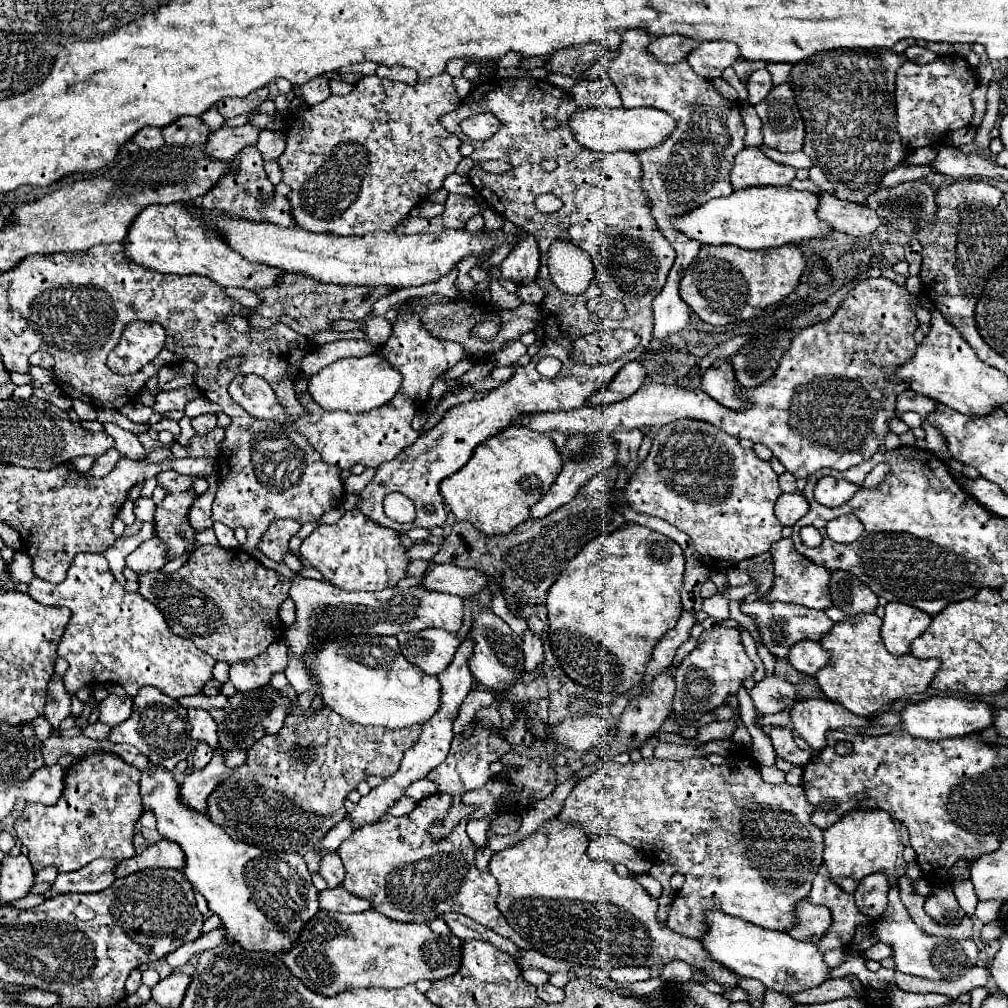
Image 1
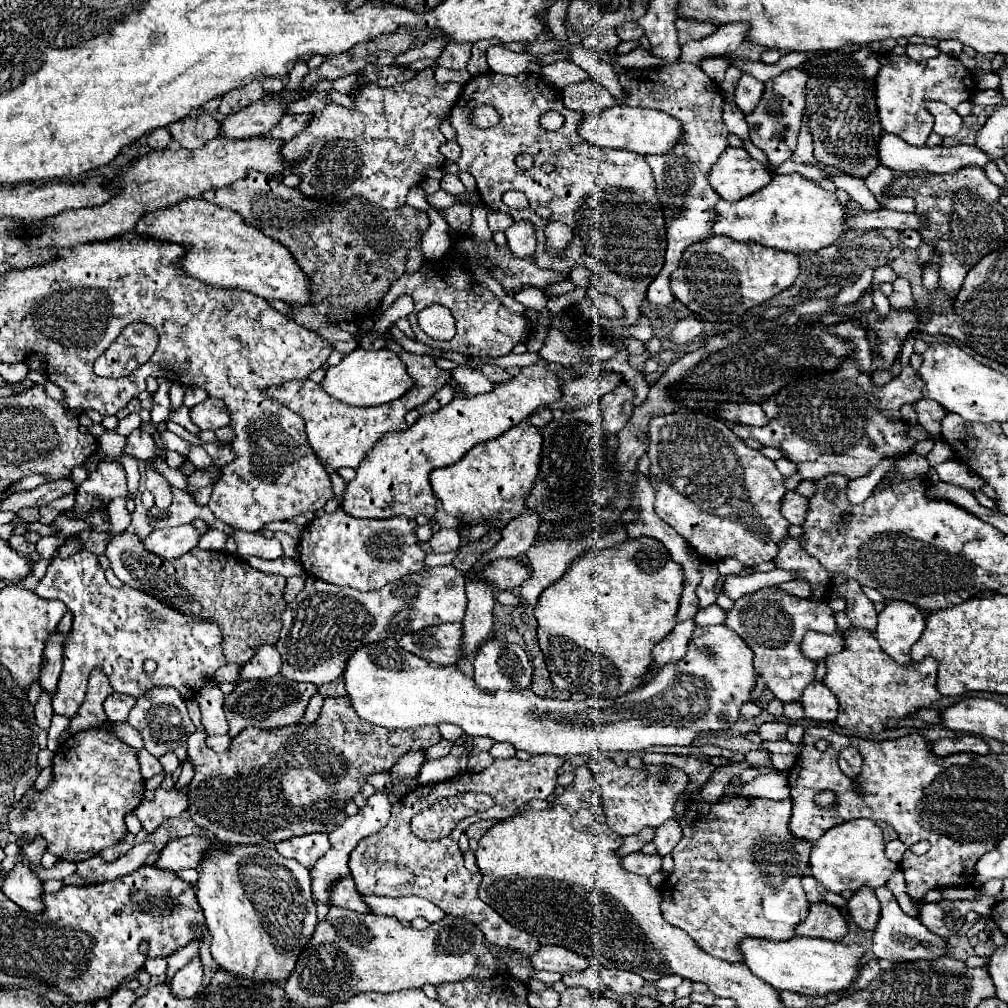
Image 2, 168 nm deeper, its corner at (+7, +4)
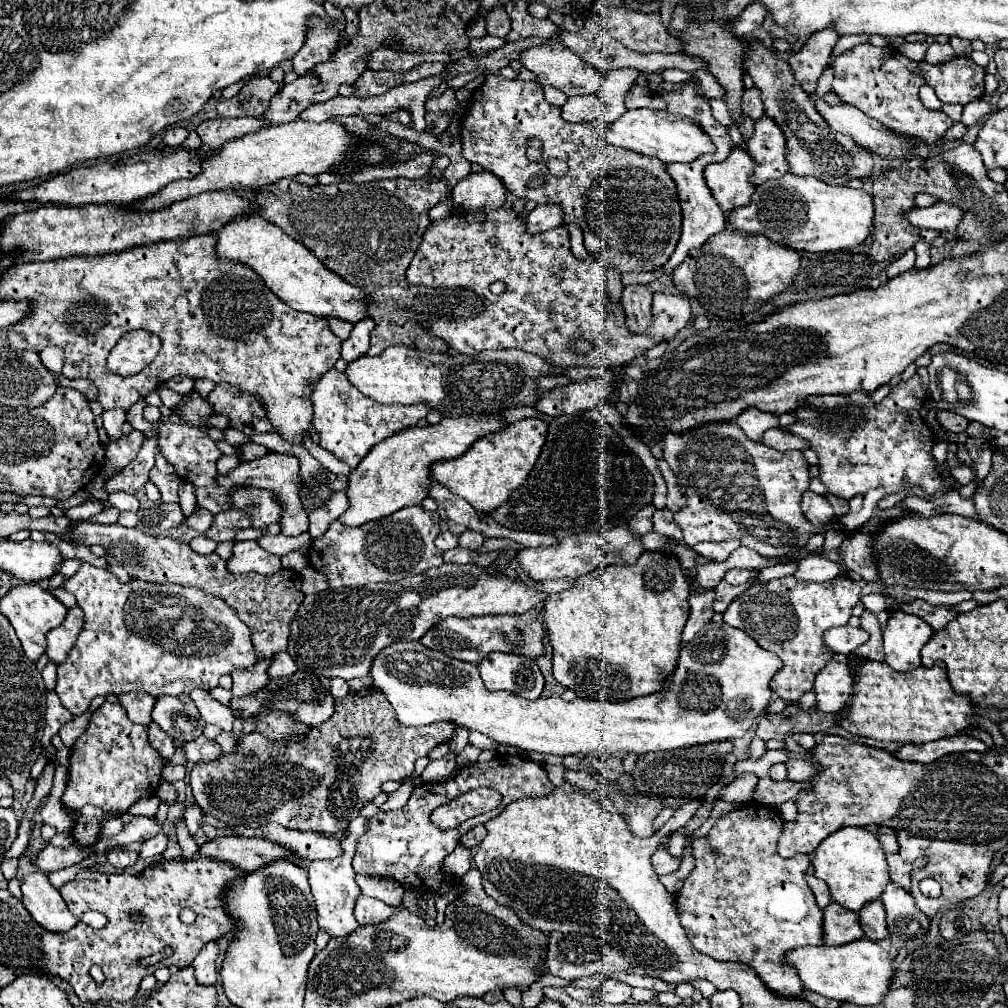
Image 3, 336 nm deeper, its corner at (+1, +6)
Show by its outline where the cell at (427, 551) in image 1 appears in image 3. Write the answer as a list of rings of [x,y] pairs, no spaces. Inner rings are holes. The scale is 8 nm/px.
[[[466,531],[458,535],[458,539],[460,539],[460,547],[466,547],[466,549],[480,549],[484,543],[484,535],[474,533],[474,531]]]

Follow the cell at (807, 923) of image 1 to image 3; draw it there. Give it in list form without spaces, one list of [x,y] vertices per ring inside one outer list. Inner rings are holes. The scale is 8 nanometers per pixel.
[[[830,903],[824,909],[824,943],[828,945],[844,945],[864,937],[860,927],[858,913],[846,911],[846,907],[838,903]]]

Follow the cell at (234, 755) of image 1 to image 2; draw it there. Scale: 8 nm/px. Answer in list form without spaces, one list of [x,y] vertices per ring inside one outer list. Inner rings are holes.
[[[214,735],[214,737],[208,737],[208,747],[210,749],[214,749],[216,753],[224,753],[224,751],[228,751],[228,747],[230,747],[230,743],[232,743],[232,737],[230,735]]]

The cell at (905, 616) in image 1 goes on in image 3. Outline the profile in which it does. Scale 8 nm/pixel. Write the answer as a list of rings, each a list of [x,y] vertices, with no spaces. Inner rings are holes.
[[[902,611],[892,613],[884,629],[886,663],[900,673],[920,667],[920,649],[928,643],[932,633],[932,627],[920,617]]]

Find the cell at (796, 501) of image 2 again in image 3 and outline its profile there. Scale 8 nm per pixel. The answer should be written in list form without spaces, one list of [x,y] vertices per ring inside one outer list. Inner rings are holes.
[[[812,491],[804,493],[804,497],[802,497],[802,511],[804,511],[806,519],[810,523],[814,523],[816,527],[832,521],[832,517],[834,517],[834,509],[826,501],[826,497],[820,497],[820,495],[812,493]]]

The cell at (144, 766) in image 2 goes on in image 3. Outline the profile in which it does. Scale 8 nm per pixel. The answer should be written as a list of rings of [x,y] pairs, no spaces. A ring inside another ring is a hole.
[[[168,763],[166,767],[164,767],[164,771],[162,771],[162,779],[164,781],[178,781],[178,779],[184,779],[186,777],[186,767],[184,765],[172,765],[172,763]]]

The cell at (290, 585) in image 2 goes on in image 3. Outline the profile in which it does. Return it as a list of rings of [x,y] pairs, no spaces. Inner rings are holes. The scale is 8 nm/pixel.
[[[312,567],[304,569],[300,575],[304,577],[304,587],[302,587],[304,593],[318,593],[318,591],[328,589],[328,585],[326,585],[326,577],[320,575],[318,571],[314,571]]]

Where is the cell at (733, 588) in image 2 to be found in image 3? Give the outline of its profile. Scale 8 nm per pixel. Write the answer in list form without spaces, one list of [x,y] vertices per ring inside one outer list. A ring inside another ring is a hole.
[[[810,555],[808,559],[804,557],[800,561],[800,567],[794,573],[794,577],[802,579],[802,581],[828,581],[828,579],[834,579],[834,577],[846,573],[846,571],[848,569],[842,561],[832,561],[822,555]]]

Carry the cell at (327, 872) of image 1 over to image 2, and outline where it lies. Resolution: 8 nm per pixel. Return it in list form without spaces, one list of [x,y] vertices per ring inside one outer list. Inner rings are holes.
[[[342,877],[340,883],[332,885],[330,897],[332,897],[332,903],[338,907],[346,907],[346,909],[352,909],[358,913],[366,913],[366,905],[362,903],[360,893],[356,891],[352,877]]]

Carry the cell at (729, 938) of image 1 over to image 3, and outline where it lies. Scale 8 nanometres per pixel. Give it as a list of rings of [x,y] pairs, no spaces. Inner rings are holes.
[[[866,937],[838,947],[830,947],[830,945],[800,947],[790,951],[786,959],[798,969],[798,975],[808,991],[820,993],[828,999],[864,1005],[864,1007],[882,1003],[896,973],[892,967],[892,955],[886,949],[882,949],[876,941],[870,941]]]

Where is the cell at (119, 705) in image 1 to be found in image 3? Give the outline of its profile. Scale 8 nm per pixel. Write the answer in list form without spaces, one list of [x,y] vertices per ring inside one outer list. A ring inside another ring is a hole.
[[[134,691],[134,693],[124,693],[120,695],[120,705],[128,711],[128,719],[132,723],[142,723],[148,725],[152,721],[150,711],[156,703],[156,697],[146,695],[142,691]]]

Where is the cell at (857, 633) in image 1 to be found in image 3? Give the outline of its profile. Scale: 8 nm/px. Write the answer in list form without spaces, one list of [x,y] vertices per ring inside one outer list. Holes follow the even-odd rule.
[[[878,661],[858,665],[854,673],[854,693],[848,699],[848,713],[840,727],[852,735],[902,743],[928,743],[978,729],[970,697],[954,693],[944,667],[918,667],[912,673],[898,673]]]

